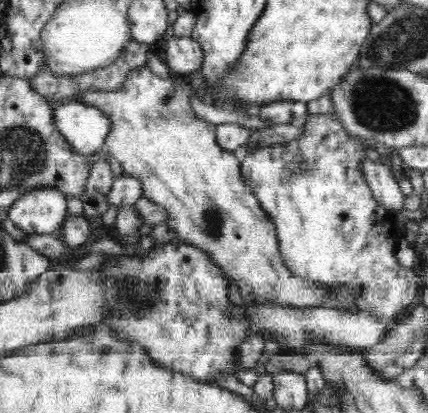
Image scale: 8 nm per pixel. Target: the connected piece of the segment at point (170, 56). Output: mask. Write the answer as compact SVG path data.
M174 36L165 45L164 58L168 69L179 76L202 67L203 51L200 43L191 36L184 38Z

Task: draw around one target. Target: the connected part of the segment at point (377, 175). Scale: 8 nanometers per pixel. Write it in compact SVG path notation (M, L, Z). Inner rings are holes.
M366 160L362 162L363 174L371 187L373 198L390 212L400 212L404 208L405 194L392 175L391 167Z

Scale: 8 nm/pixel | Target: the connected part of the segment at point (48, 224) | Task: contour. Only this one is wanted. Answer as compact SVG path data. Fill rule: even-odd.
M34 187L12 204L8 218L26 234L57 234L66 219L66 196L55 187Z

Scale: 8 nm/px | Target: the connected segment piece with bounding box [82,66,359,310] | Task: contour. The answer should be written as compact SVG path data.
M148 66L128 74L122 88L116 92L84 92L82 100L92 105L108 118L110 131L106 136L106 148L110 158L116 158L124 174L140 181L143 197L152 200L168 211L166 225L186 244L210 252L210 259L240 287L244 302L288 302L298 307L343 307L344 310L359 310L352 303L348 288L336 288L333 294L324 285L294 277L280 258L276 227L268 213L261 209L252 191L240 174L240 160L233 151L227 151L216 142L216 127L198 118L183 84L173 79L161 78Z

